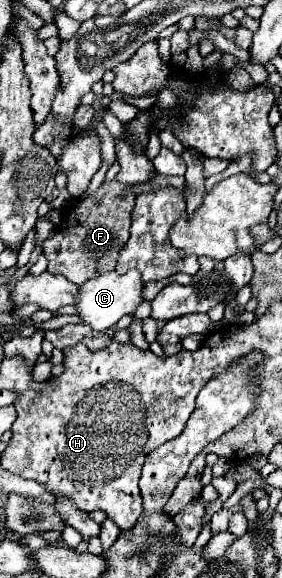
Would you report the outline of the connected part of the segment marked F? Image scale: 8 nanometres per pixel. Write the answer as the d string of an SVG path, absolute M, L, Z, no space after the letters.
M117 180L103 182L99 190L87 198L71 198L71 208L67 206L61 210L61 224L43 242L43 254L49 260L47 272L61 274L81 286L95 276L115 270L117 258L129 240L133 206L135 194L131 192L131 184L121 184Z

